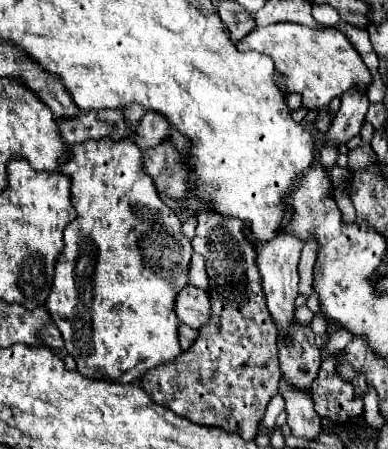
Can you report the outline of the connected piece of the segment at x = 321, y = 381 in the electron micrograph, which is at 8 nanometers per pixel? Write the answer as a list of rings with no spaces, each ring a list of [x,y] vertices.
[[[336,355],[322,359],[310,393],[314,399],[314,409],[320,417],[334,423],[344,423],[350,417],[360,417],[364,413],[364,405],[362,397],[354,395],[352,383],[338,375],[336,365]]]

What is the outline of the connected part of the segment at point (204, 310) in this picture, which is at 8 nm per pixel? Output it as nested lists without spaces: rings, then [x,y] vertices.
[[[186,285],[184,291],[180,291],[176,297],[176,315],[184,325],[192,329],[200,329],[202,325],[206,325],[212,315],[208,291]]]

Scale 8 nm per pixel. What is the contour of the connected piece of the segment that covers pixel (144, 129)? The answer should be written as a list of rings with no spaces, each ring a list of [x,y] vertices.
[[[146,111],[146,115],[142,117],[138,129],[136,129],[136,135],[134,135],[134,143],[144,151],[144,149],[150,149],[154,145],[158,145],[160,141],[164,141],[168,135],[170,135],[170,121],[160,113],[154,113],[154,111]]]

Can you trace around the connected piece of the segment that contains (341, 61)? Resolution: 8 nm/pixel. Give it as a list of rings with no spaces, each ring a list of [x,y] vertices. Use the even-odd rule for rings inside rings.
[[[274,23],[274,25],[262,27],[262,29],[254,29],[244,41],[240,41],[238,49],[240,51],[252,49],[252,51],[258,51],[258,53],[272,57],[276,71],[280,73],[278,87],[284,93],[298,93],[302,97],[302,107],[306,107],[308,111],[324,109],[334,97],[340,97],[348,89],[358,89],[358,93],[366,93],[368,87],[372,85],[372,75],[370,75],[368,67],[364,65],[364,61],[360,59],[360,55],[356,53],[356,49],[352,47],[352,43],[340,31],[336,31],[332,27],[308,29],[308,27],[298,23]]]

